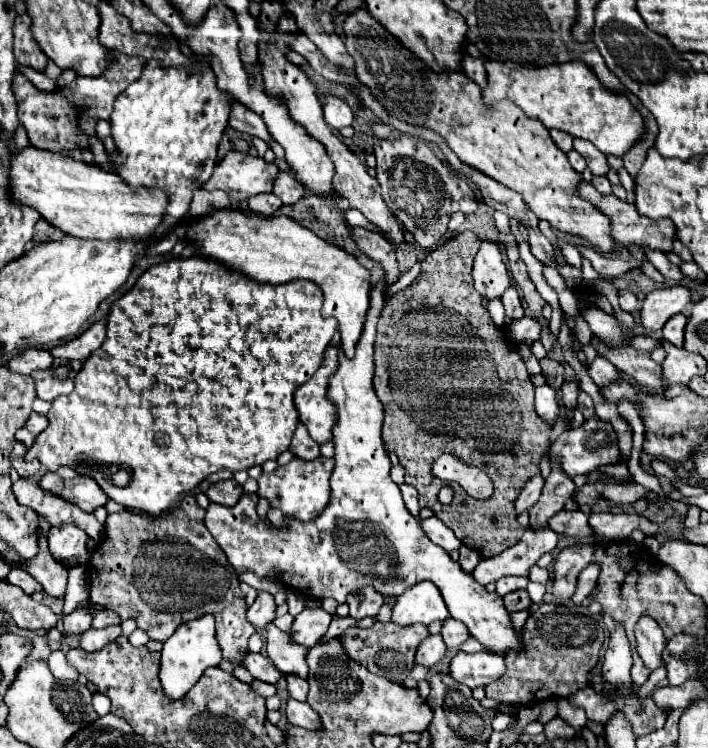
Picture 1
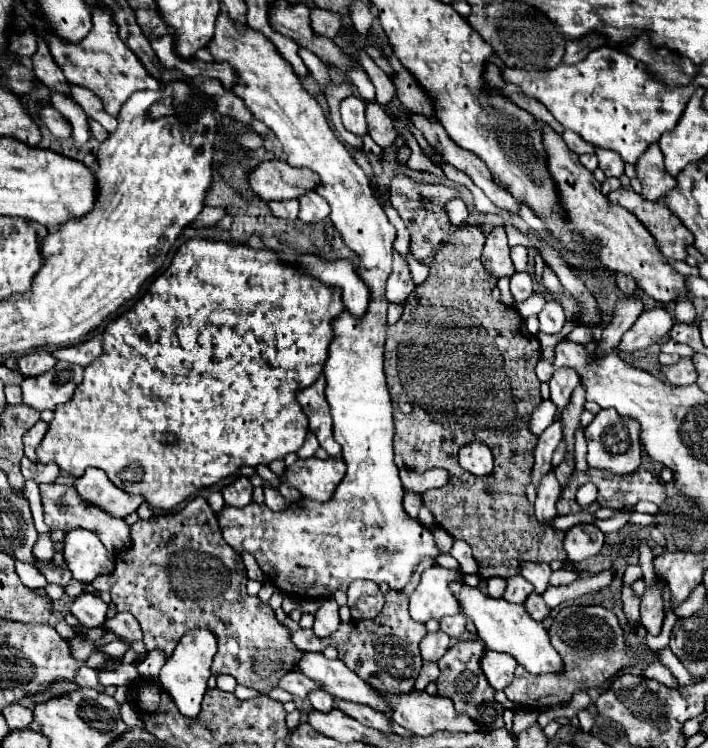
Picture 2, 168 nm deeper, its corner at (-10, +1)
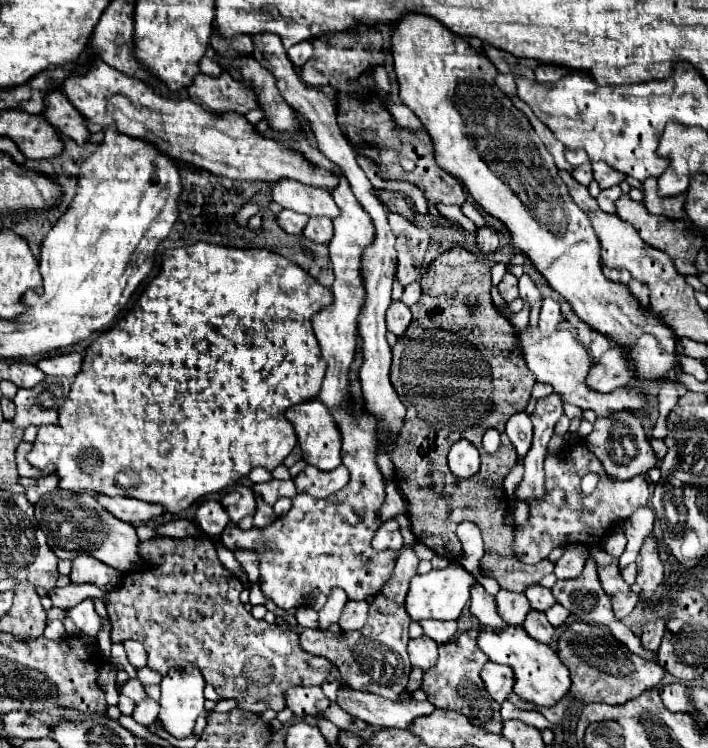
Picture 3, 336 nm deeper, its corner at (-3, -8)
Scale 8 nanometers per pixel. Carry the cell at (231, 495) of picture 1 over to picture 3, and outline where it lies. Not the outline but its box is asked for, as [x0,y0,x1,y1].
[221,485,257,523]

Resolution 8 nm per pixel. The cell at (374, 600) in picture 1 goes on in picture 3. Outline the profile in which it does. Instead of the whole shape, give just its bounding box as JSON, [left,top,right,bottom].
[339,601,369,631]

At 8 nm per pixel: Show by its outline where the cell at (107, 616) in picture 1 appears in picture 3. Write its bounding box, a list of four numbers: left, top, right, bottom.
[125,641,147,669]

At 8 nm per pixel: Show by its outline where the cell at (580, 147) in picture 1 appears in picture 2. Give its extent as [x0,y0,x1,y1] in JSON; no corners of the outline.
[594,148,624,178]

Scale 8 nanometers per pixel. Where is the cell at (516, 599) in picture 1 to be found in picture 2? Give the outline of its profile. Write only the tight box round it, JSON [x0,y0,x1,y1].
[526,592,550,620]

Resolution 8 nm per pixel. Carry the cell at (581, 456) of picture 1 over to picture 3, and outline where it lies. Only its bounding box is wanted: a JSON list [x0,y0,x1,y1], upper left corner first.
[585,413,659,481]

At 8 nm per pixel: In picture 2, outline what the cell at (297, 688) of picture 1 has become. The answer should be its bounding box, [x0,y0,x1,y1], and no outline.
[308,690,334,712]

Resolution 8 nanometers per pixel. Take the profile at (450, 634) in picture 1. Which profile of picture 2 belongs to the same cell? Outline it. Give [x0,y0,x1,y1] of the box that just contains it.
[440,612,466,638]

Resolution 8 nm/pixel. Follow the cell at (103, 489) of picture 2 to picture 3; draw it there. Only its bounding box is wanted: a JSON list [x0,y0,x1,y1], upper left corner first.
[97,495,165,525]

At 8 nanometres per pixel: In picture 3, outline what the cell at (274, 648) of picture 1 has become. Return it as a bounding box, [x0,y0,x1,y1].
[337,689,435,729]

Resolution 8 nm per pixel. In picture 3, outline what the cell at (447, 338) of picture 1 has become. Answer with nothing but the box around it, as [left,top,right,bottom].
[391,247,553,593]

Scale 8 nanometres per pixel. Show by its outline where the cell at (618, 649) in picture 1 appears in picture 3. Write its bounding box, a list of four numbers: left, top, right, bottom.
[515,443,649,619]

